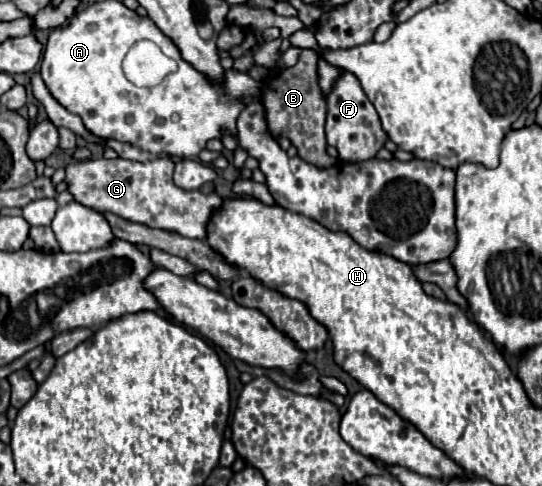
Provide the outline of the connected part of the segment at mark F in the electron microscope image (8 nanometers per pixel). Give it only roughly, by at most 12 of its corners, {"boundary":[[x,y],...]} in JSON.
{"boundary":[[359,80],[327,96],[325,134],[343,162],[375,158],[389,140]]}

